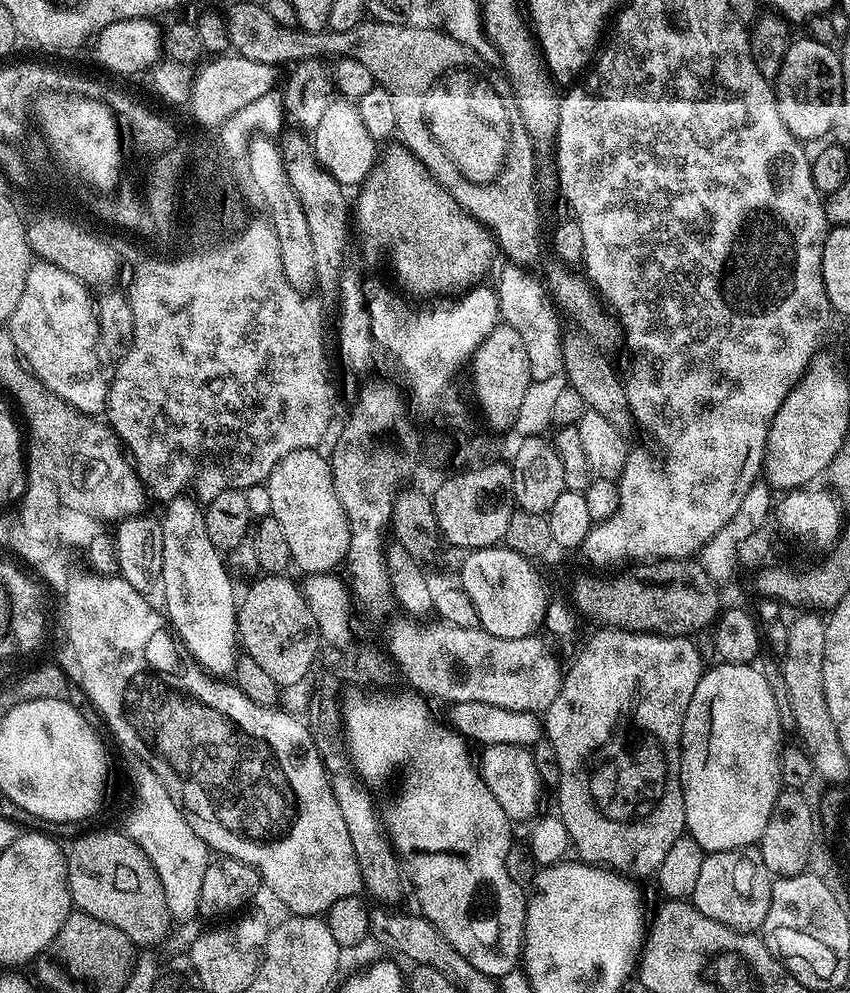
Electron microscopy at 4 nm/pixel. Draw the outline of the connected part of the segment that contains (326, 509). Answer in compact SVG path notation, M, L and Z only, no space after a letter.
M303 448L286 454L274 466L274 470L267 478L268 504L270 515L282 525L286 534L286 543L290 545L292 564L300 567L304 574L315 572L331 573L339 569L338 566L347 561L348 547L350 546L350 526L346 514L342 510L342 502L334 490L332 465L329 457L323 451Z

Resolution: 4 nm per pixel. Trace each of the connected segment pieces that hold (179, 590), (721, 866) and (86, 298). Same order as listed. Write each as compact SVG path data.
M203 511L168 512L159 517L162 530L162 574L159 583L164 584L163 611L166 619L181 644L193 656L196 663L205 670L226 668L232 670L238 657L238 633L236 630L237 593L232 593L230 569L225 557L210 542L210 534L206 534L206 522Z
M759 847L735 848L725 852L709 852L702 862L698 882L690 903L706 918L722 922L739 932L759 933L766 922L772 901L773 875L762 862Z
M33 263L26 278L26 290L22 290L22 298L18 298L18 306L12 319L7 321L6 327L14 338L14 346L20 351L21 360L51 392L58 394L58 398L72 404L80 412L99 417L105 411L108 402L110 372L109 369L104 369L105 357L99 345L96 304L94 296L92 300L91 295L93 296L93 293L88 285L74 278L74 274L66 274L66 270L53 264Z

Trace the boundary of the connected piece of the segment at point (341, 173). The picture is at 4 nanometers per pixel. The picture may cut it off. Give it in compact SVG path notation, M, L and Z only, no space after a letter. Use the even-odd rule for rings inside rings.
M347 98L333 99L310 139L321 166L342 186L363 184L378 159L378 141L366 130L366 122L362 122L355 103Z

